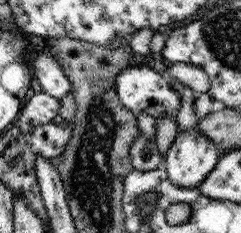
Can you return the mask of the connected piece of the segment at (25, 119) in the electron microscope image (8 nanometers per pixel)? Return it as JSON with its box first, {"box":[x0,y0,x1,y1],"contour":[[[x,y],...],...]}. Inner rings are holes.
{"box":[18,91,60,139],"contour":[[[34,91],[34,95],[24,101],[20,115],[18,115],[18,129],[22,132],[24,139],[28,133],[38,125],[48,124],[58,114],[60,103],[46,95],[46,93]]]}

